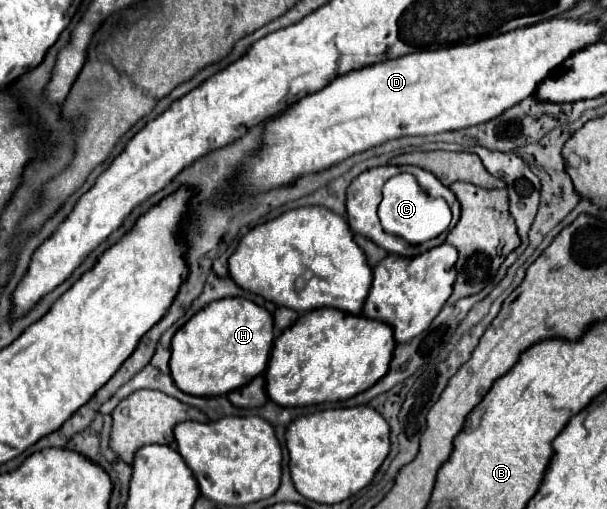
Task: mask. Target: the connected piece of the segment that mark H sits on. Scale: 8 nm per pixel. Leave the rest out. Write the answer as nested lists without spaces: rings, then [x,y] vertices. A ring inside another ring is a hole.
[[[244,297],[212,301],[174,333],[170,345],[172,379],[184,393],[196,397],[226,395],[264,373],[272,341],[274,319],[266,309]]]

